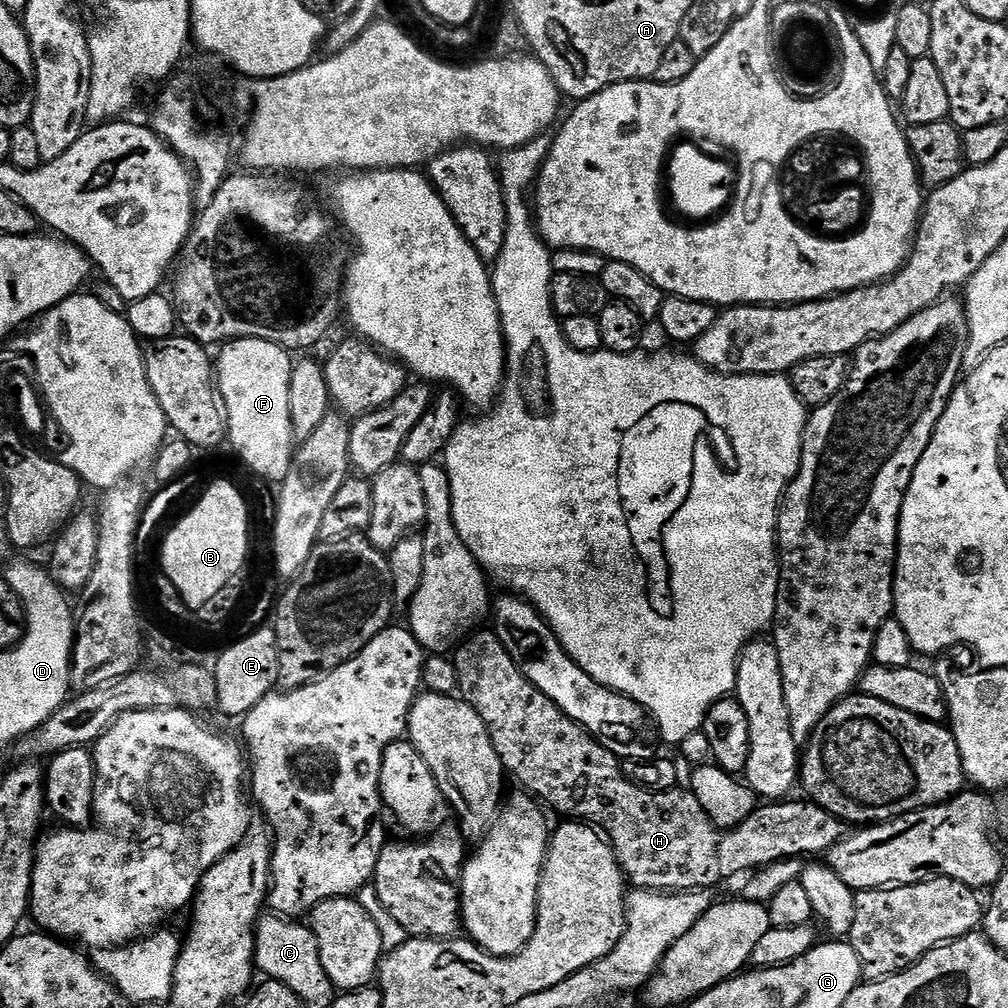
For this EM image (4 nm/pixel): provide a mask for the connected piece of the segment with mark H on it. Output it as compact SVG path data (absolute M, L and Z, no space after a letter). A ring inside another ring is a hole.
M481 630L473 631L471 635L455 649L454 663L458 670L458 682L460 683L458 692L464 701L480 715L482 722L486 722L486 730L490 734L490 742L494 742L494 750L498 750L498 758L502 762L505 773L507 773L511 779L513 776L513 778L524 787L521 789L527 790L537 801L543 802L545 805L548 803L558 815L564 816L560 818L575 818L577 821L591 822L595 825L606 837L608 843L611 844L612 851L616 853L616 861L620 863L620 869L624 871L627 883L631 885L631 887L633 884L633 889L650 888L654 892L694 892L697 890L712 890L715 889L715 884L720 884L723 880L728 880L731 876L736 876L739 872L746 871L747 868L759 870L767 868L770 864L777 864L778 861L787 860L789 858L823 857L837 842L839 842L839 840L844 839L846 835L845 821L838 819L834 814L827 812L825 808L820 808L817 804L811 803L804 798L801 798L801 800L792 800L793 798L788 798L783 802L765 803L763 806L757 807L756 811L751 812L737 828L725 830L712 825L710 818L702 810L698 798L690 790L684 790L684 792L676 792L677 790L645 790L641 785L629 779L629 777L628 781L627 778L624 777L623 770L620 769L621 761L616 755L602 747L581 724L574 722L562 710L558 710L558 706L554 706L554 702L550 702L550 698L546 698L546 694L542 694L542 690L535 688L535 686L525 678L522 674L522 670L510 658L506 646L502 646L502 642L496 636L495 631L480 631Z

